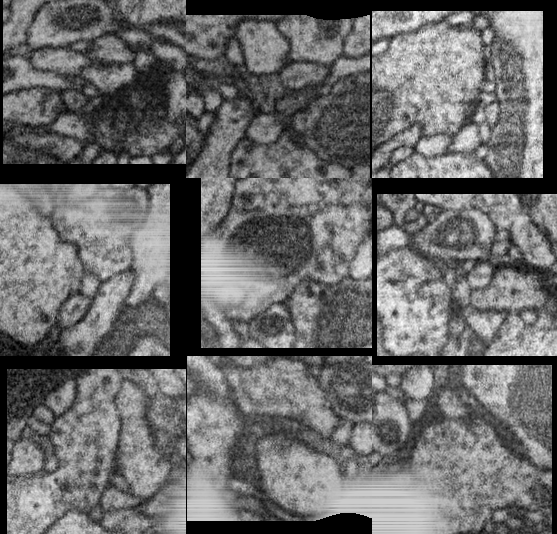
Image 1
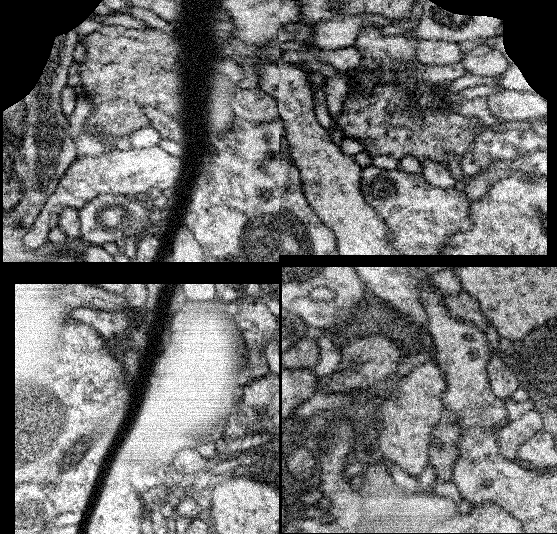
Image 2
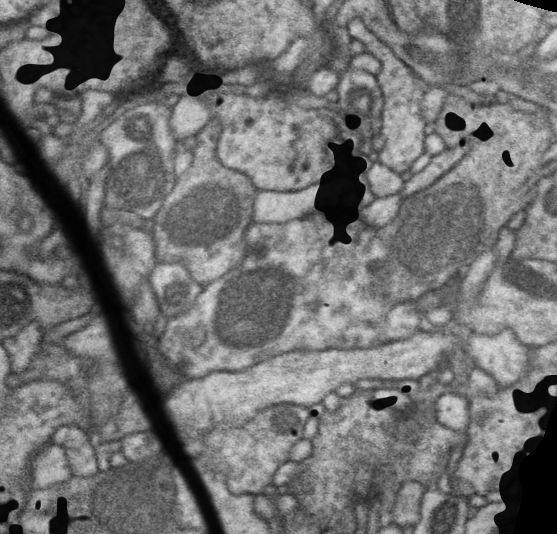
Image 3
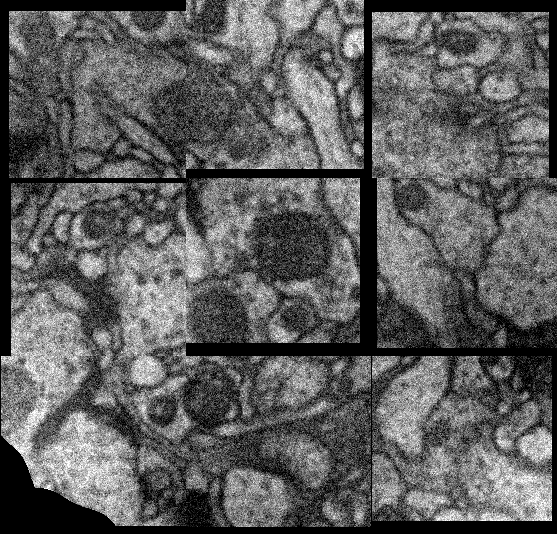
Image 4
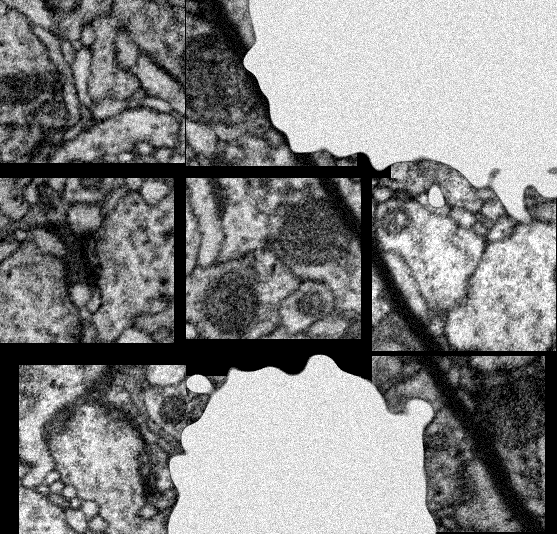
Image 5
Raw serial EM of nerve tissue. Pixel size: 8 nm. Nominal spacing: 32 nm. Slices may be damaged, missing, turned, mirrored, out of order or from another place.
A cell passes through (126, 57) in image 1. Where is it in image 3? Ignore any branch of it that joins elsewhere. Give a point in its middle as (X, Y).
(405, 512)

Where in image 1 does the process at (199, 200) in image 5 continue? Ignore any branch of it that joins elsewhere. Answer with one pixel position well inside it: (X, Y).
(361, 267)

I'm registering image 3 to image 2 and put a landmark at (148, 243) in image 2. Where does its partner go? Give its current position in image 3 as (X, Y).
(327, 130)

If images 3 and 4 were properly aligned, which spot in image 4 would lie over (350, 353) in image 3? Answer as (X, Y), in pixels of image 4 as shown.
(322, 151)

